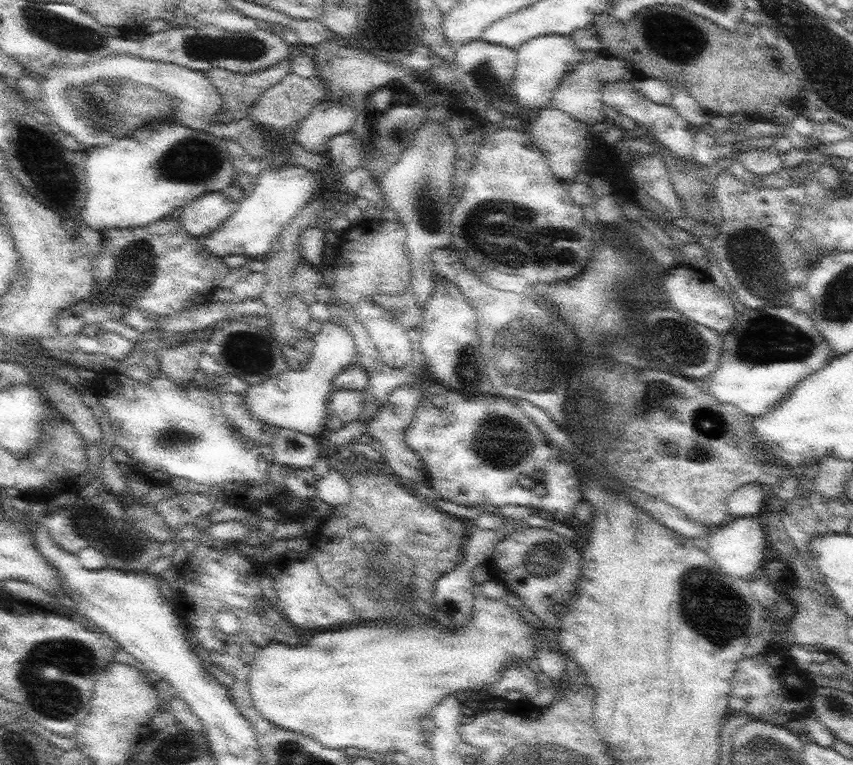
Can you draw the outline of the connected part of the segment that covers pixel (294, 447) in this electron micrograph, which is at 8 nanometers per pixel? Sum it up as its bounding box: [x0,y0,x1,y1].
[270,428,322,470]

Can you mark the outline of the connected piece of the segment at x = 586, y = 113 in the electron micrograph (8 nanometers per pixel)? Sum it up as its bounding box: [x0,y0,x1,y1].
[549,53,635,126]

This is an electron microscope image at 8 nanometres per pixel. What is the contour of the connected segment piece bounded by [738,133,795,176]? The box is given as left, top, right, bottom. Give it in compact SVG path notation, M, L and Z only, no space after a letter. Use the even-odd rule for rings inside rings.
M782 133L778 141L770 148L762 148L740 152L739 162L752 174L766 176L767 174L786 169L784 153L794 150L791 134ZM783 155L783 160L781 156Z

